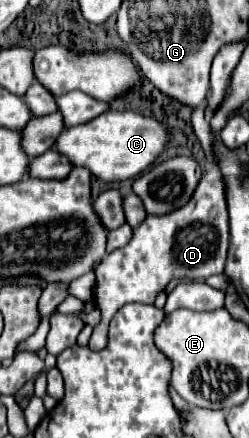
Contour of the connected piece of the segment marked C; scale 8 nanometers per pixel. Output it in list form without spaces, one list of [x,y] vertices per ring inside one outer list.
[[[108,111],[84,125],[64,129],[54,147],[76,167],[88,167],[94,177],[106,183],[120,183],[138,177],[146,167],[150,167],[168,147],[168,135],[168,127],[152,117],[134,111]]]

